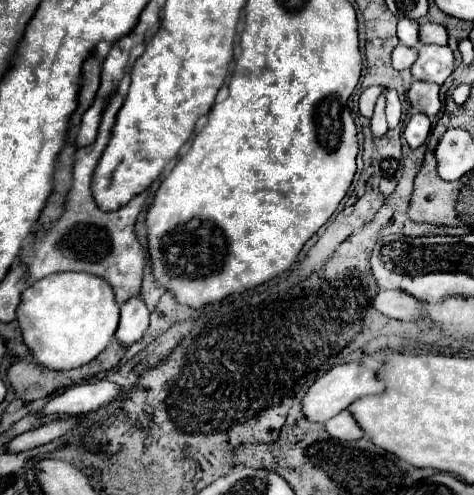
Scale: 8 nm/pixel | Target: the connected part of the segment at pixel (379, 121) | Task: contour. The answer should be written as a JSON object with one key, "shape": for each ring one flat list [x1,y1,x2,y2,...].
{"shape":[[383,88,379,100,377,100,377,106,375,106,375,114,371,118,371,132,373,136,383,136,387,132,387,122,385,122,385,94,387,94,387,88]]}

